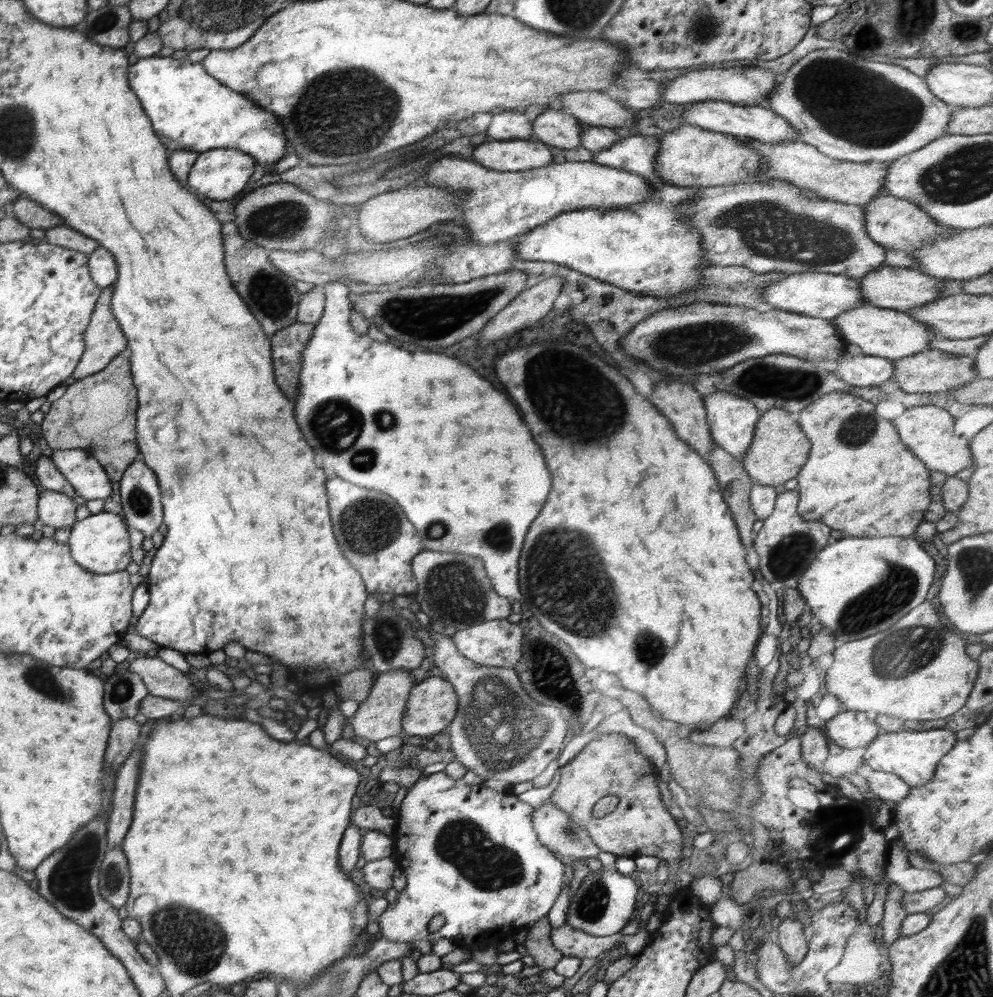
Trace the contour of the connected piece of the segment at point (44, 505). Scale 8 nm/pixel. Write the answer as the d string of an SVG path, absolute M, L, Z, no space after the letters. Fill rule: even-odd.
M46 490L40 499L40 522L44 526L56 528L55 530L71 527L77 522L77 507L77 503L68 495Z

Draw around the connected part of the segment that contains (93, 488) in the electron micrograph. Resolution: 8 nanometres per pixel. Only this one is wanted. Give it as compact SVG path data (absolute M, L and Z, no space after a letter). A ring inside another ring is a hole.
M81 449L54 451L51 456L53 464L56 466L71 486L75 489L77 497L82 500L99 500L107 499L112 492L112 484L110 484L109 473L101 464L93 458L88 452Z

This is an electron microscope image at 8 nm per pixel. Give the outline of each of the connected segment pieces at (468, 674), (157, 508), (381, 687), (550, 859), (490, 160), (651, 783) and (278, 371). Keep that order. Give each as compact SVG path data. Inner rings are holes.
M429 629L430 638L434 640L433 659L436 666L446 674L446 680L453 686L458 696L456 716L450 721L450 744L456 761L475 772L481 780L506 780L510 786L519 782L528 782L536 778L550 762L557 760L563 750L566 736L566 720L552 706L536 704L526 690L522 688L516 669L479 665L460 654L454 639L440 635Z
M134 460L119 482L126 522L132 530L140 530L145 537L151 537L164 524L156 474L142 460Z
M404 669L388 670L388 672L377 674L368 697L359 703L358 711L348 718L357 739L368 743L403 734L402 715L410 697L410 689L416 685L413 680L414 677L410 671Z
M438 771L434 774L426 774L420 777L410 788L399 808L396 816L396 825L394 830L395 849L393 857L397 861L398 867L402 868L406 874L406 886L400 893L394 904L388 904L384 913L377 919L380 925L380 935L391 942L413 943L418 940L426 940L432 943L434 940L446 938L456 940L462 944L486 946L489 944L500 944L502 941L514 938L522 930L528 930L540 918L547 916L552 905L557 900L564 882L564 865L546 845L538 841L534 825L532 825L532 814L535 807L526 804L518 799L512 791L498 792L490 787L478 784L466 784L462 779L450 778L444 771ZM436 915L442 915L444 925L438 932L430 932L428 924Z
M487 139L473 149L474 161L502 172L516 172L551 164L552 150L538 139Z
M612 732L602 734L594 740L590 740L588 746L584 746L584 750L578 752L576 758L572 758L566 766L559 768L557 779L560 779L560 782L552 791L550 802L562 812L566 812L572 822L582 826L582 830L586 830L586 833L590 834L594 844L600 850L633 859L639 856L658 856L666 860L669 874L673 876L682 872L682 866L680 866L683 847L682 832L660 799L658 779L656 779L658 776L654 776L654 774L658 774L658 770L648 762L648 758L644 754L638 752L638 746L634 744L632 738L622 736L622 734L612 734ZM608 794L614 794L620 798L617 807L610 815L601 818L593 817L591 812L594 804Z
M294 322L270 337L271 359L276 384L295 403L300 386L302 350L314 334L314 324Z

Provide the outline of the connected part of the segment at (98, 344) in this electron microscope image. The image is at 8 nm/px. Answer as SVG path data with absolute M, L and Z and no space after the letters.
M113 285L107 286L97 300L89 322L90 330L86 329L86 346L90 346L90 350L86 350L86 358L82 358L82 366L78 366L74 380L105 369L114 357L120 356L129 346L129 340L113 313L114 292Z

